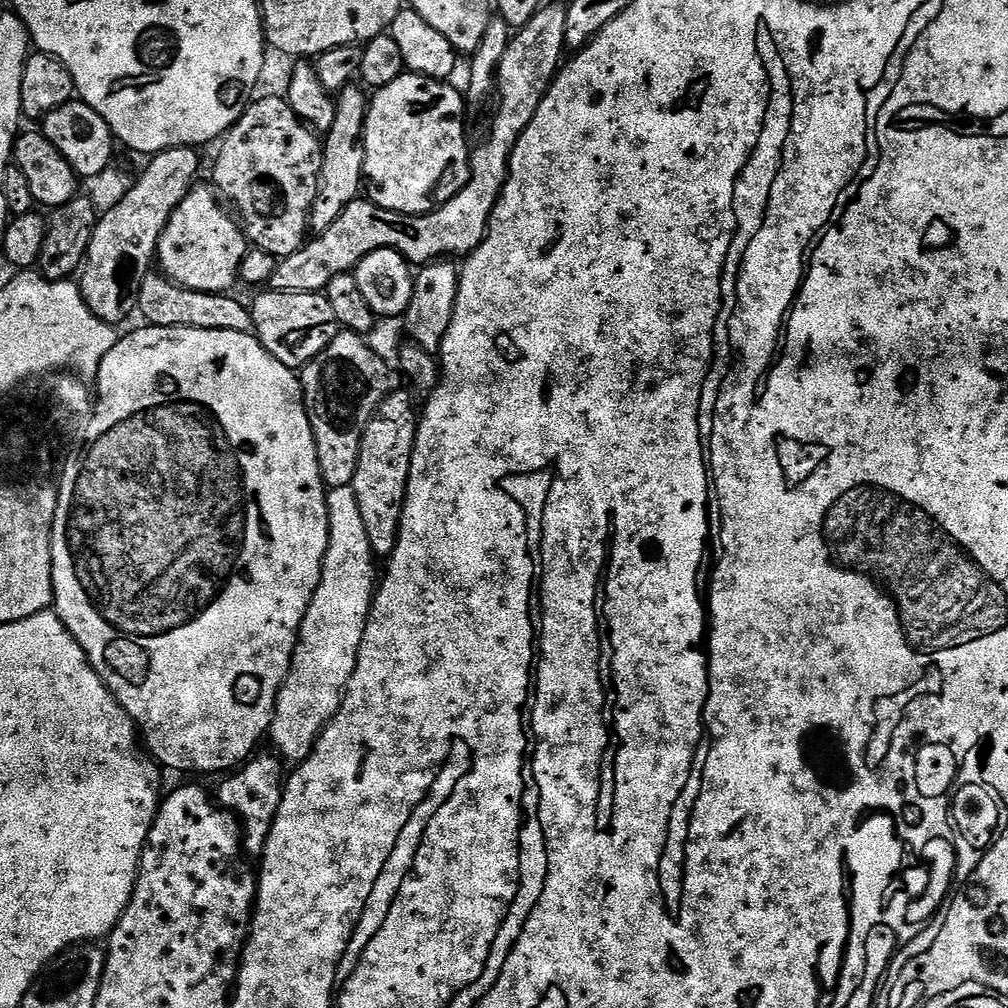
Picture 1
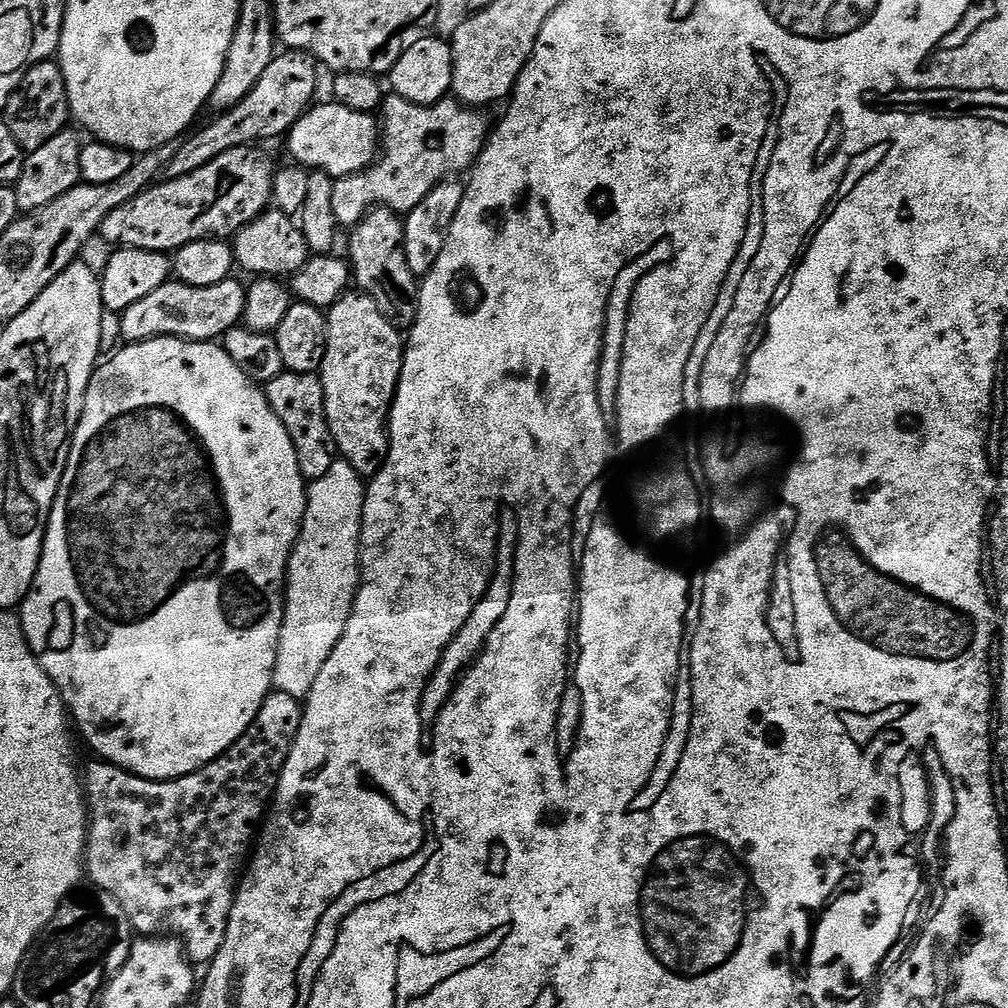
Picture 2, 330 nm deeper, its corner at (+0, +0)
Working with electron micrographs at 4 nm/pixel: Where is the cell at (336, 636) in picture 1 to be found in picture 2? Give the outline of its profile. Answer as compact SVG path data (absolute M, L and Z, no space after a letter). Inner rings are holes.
M337 458L322 474L322 478L307 485L308 501L306 514L302 518L296 545L288 559L288 575L284 589L284 621L278 642L278 654L272 671L272 686L277 692L290 694L294 699L303 701L314 686L314 678L326 666L326 658L338 646L346 630L346 622L352 613L352 603L360 588L360 523L364 509L366 491L365 477L359 476L342 458Z

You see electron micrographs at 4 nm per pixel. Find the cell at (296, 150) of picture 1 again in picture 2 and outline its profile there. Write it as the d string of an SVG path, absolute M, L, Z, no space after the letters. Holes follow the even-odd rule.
M256 146L226 150L226 154L202 166L202 170L194 170L194 174L153 184L130 202L119 204L114 211L106 214L98 231L99 239L104 239L111 246L175 254L179 248L195 240L235 237L249 222L257 220L265 212L272 199L274 168L268 165L260 150Z

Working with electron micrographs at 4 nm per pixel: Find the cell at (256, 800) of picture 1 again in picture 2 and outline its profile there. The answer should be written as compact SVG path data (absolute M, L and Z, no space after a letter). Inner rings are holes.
M275 690L268 693L264 699L262 710L250 722L246 734L230 746L214 762L202 766L194 774L186 774L177 780L147 780L141 776L132 776L117 764L110 764L106 760L99 758L93 759L93 764L83 769L82 787L88 806L88 841L84 847L84 867L86 869L87 879L93 880L95 887L99 891L110 894L122 906L126 918L131 922L133 929L141 937L147 938L160 933L168 933L173 937L179 938L188 954L189 960L196 966L207 966L212 963L212 959L222 950L222 942L226 942L226 926L230 918L230 910L236 901L236 889L242 879L242 873L250 859L250 853L254 848L254 841L258 835L258 829L269 811L270 805L276 795L276 787L280 781L282 770L286 766L286 758L292 749L294 738L298 734L298 726L302 722L302 704L301 701L294 699L290 694L277 692Z

